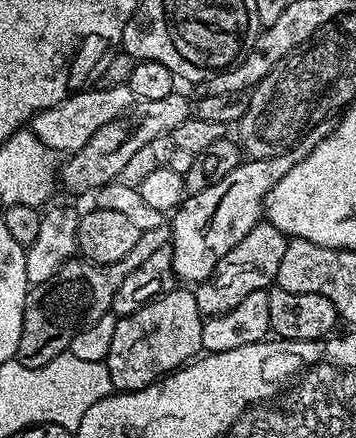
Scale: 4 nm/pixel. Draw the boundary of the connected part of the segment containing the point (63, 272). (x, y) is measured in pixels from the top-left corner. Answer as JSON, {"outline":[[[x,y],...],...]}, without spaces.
{"outline":[[[169,227],[148,230],[140,234],[136,246],[132,246],[130,253],[120,262],[92,264],[85,258],[71,258],[60,265],[52,278],[33,285],[27,291],[24,302],[24,318],[16,359],[24,367],[38,368],[65,353],[74,335],[85,324],[96,322],[96,318],[111,311],[112,298],[116,298],[120,282],[124,282],[124,278],[128,278],[128,274],[132,274],[132,270],[136,270],[140,262],[145,262],[156,250],[167,247],[169,242]]]}

